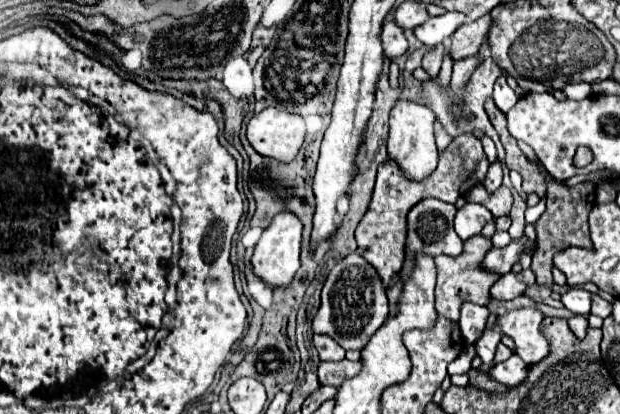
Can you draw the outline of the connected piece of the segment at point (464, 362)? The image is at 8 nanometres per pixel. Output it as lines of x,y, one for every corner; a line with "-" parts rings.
467,344
465,352
461,352
461,356
457,356
457,360
453,360
449,364
449,374
465,374
465,372
469,372
473,356
475,356
475,348
471,344

